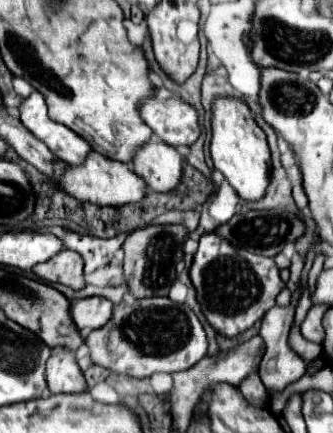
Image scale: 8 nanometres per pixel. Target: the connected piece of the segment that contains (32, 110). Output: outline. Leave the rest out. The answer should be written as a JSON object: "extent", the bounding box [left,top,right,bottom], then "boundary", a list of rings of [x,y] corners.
{"extent":[19,91,91,165],"boundary":[[[33,91],[27,99],[23,99],[19,111],[21,111],[21,123],[39,141],[43,141],[59,159],[75,165],[83,163],[83,159],[91,151],[89,143],[77,133],[73,133],[69,127],[49,117],[47,103],[39,91]]]}

